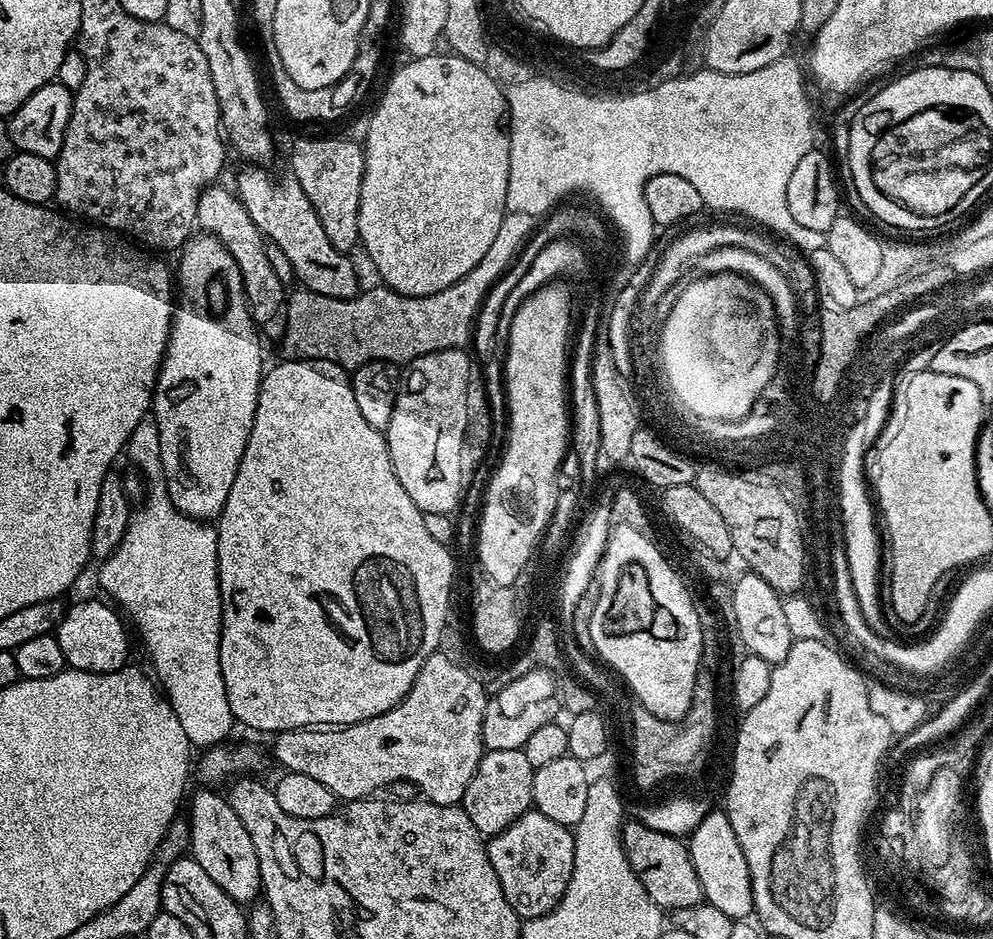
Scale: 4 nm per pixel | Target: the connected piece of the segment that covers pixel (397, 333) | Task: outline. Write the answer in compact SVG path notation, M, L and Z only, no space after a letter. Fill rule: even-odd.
M505 212L498 238L486 250L482 262L470 270L454 286L438 294L403 296L387 286L368 286L363 289L368 296L376 296L376 360L386 360L397 366L407 365L417 356L425 356L447 348L464 348L472 335L476 313L486 294L500 280L503 272L512 266L521 248L532 239L538 227L537 217L530 214Z

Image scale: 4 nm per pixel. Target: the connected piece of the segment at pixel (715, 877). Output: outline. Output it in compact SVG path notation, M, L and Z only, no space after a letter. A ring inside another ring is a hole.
M711 811L692 832L687 845L700 888L704 891L704 900L718 906L718 910L722 910L722 914L726 914L733 922L751 917L754 912L752 879L748 873L746 858L742 854L742 846L738 846L734 826L730 826L728 821L727 811Z

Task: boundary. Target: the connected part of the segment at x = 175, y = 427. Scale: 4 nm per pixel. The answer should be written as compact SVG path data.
M193 235L178 252L180 265L174 268L178 299L174 304L172 329L164 360L160 363L156 389L152 392L150 412L158 430L160 466L168 486L168 497L182 514L212 522L226 506L230 486L234 486L234 474L238 474L238 466L254 426L265 364L260 353L261 333L253 324L248 305L244 302L244 284L240 280L238 262L230 258L230 250L222 246L219 238L199 235Z

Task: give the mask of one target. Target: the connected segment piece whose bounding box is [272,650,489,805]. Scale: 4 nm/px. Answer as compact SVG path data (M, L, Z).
M435 651L431 656L426 658L426 662L418 670L418 674L414 678L414 682L410 686L410 690L402 698L402 702L398 702L398 706L394 706L390 710L386 710L386 714L378 714L374 718L366 718L366 722L358 722L357 724L345 724L343 726L317 726L315 728L295 728L289 732L279 733L275 737L276 745L273 746L272 752L276 755L276 760L281 764L284 772L297 772L298 774L307 774L309 778L315 778L316 781L322 782L322 786L326 786L326 790L333 792L341 801L363 800L371 797L379 788L384 788L387 784L396 784L399 780L405 780L408 784L420 788L419 795L425 800L434 802L435 804L454 804L459 805L466 794L466 786L470 786L470 778L474 778L474 770L478 770L478 762L485 754L485 746L482 742L482 718L484 711L488 705L489 693L484 692L484 688L468 673L469 669L463 664L456 664L450 658L446 658L446 654L442 651Z

